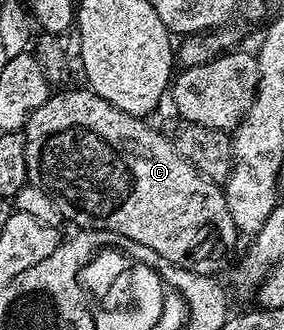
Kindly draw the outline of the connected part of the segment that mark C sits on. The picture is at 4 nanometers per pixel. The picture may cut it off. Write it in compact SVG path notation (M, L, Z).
M67 89L68 91L60 91L49 94L48 99L42 105L38 105L38 109L34 109L32 116L28 118L28 122L24 125L22 132L24 136L24 144L26 145L26 169L28 170L29 180L35 181L39 186L43 187L52 200L56 202L61 216L65 220L68 219L80 229L89 231L113 231L121 240L129 239L130 242L136 243L137 248L145 247L146 249L154 249L162 257L166 257L166 261L177 265L194 265L195 270L205 273L215 272L216 263L220 263L224 259L224 255L220 251L207 251L204 246L216 247L221 243L224 247L232 247L238 238L238 232L234 225L234 217L230 217L230 205L226 205L226 197L224 196L224 188L219 183L213 183L212 180L204 178L196 168L191 167L185 159L174 150L172 143L168 140L167 134L155 131L139 115L131 115L122 109L118 109L114 105L110 105L110 101L106 101L102 97L98 97L91 89Z

